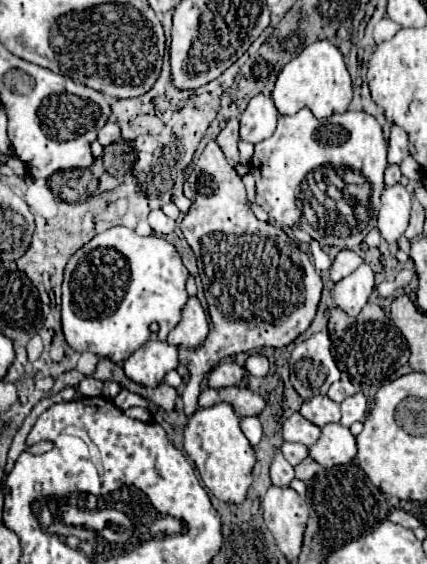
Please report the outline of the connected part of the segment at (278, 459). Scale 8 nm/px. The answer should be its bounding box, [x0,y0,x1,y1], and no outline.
[271,451,293,487]

